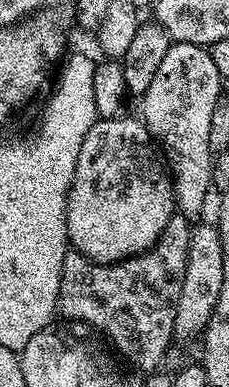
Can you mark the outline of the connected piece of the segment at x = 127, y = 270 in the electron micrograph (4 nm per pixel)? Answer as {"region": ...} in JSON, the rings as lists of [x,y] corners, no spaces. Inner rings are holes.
{"region":[[[182,215],[171,217],[150,249],[112,265],[99,265],[77,251],[67,252],[62,261],[57,312],[103,333],[128,364],[145,371],[157,370],[170,341],[175,340],[173,324],[192,232],[189,223]]]}

